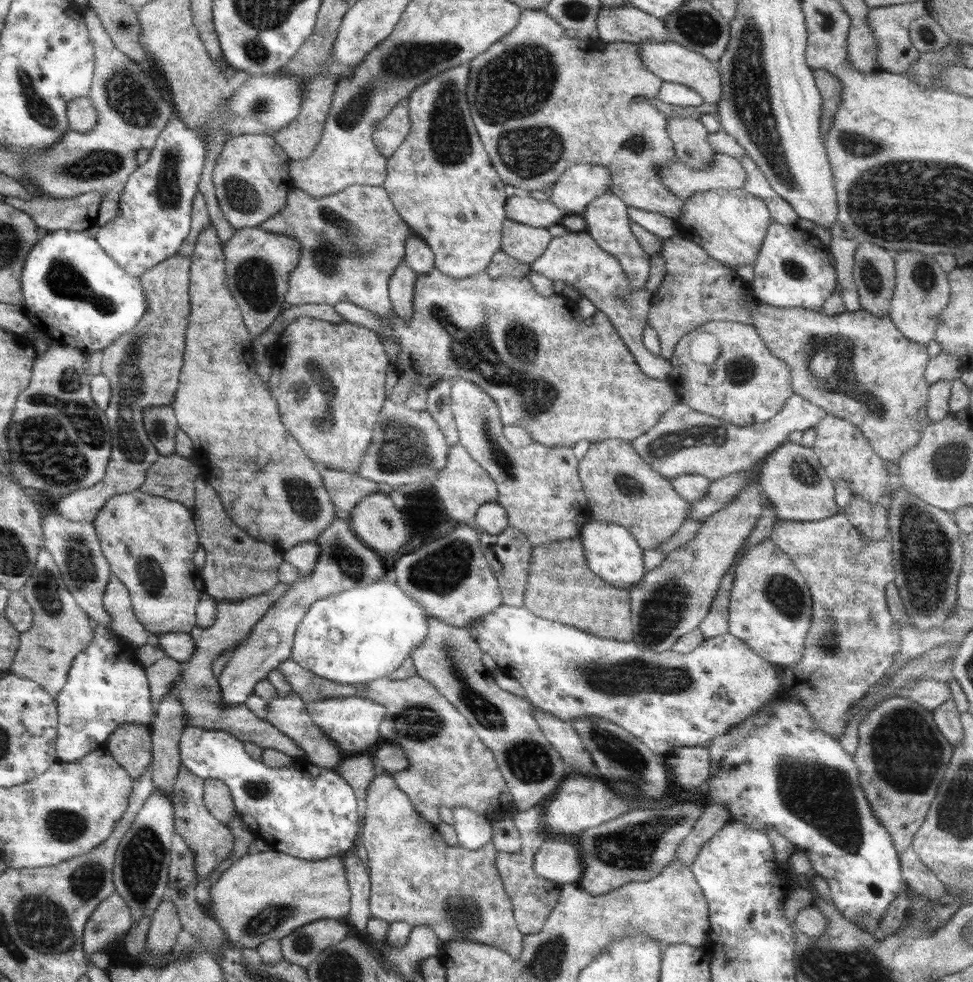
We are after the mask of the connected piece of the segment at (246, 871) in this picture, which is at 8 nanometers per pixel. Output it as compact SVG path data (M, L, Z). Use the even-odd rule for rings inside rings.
M270 849L244 855L235 861L209 890L206 913L212 917L236 948L256 949L266 939L279 941L299 926L320 919L347 920L350 910L350 889L343 865L345 852L317 861L307 861Z

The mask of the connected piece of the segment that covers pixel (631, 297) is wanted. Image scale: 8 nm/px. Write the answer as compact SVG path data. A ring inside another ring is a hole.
M567 232L560 237L552 237L546 251L530 265L531 271L537 272L553 281L566 282L567 286L576 288L596 308L608 316L612 326L617 330L626 348L636 359L640 370L653 379L667 380L671 371L669 359L653 355L644 346L642 335L647 324L651 303L651 292L646 289L635 291L627 283L629 278L622 265L596 244L590 233Z

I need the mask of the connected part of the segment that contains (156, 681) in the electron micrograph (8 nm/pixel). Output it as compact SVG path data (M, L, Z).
M164 654L158 656L158 660L152 666L144 668L144 674L150 685L153 718L163 696L169 692L172 682L179 678L182 672L181 666L182 662Z

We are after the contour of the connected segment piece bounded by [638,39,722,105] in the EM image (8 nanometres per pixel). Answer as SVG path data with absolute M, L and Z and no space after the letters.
M672 40L664 42L639 42L639 55L644 66L658 78L666 82L677 82L692 87L704 102L717 104L722 94L722 81L718 69L713 61L698 52L686 48Z

